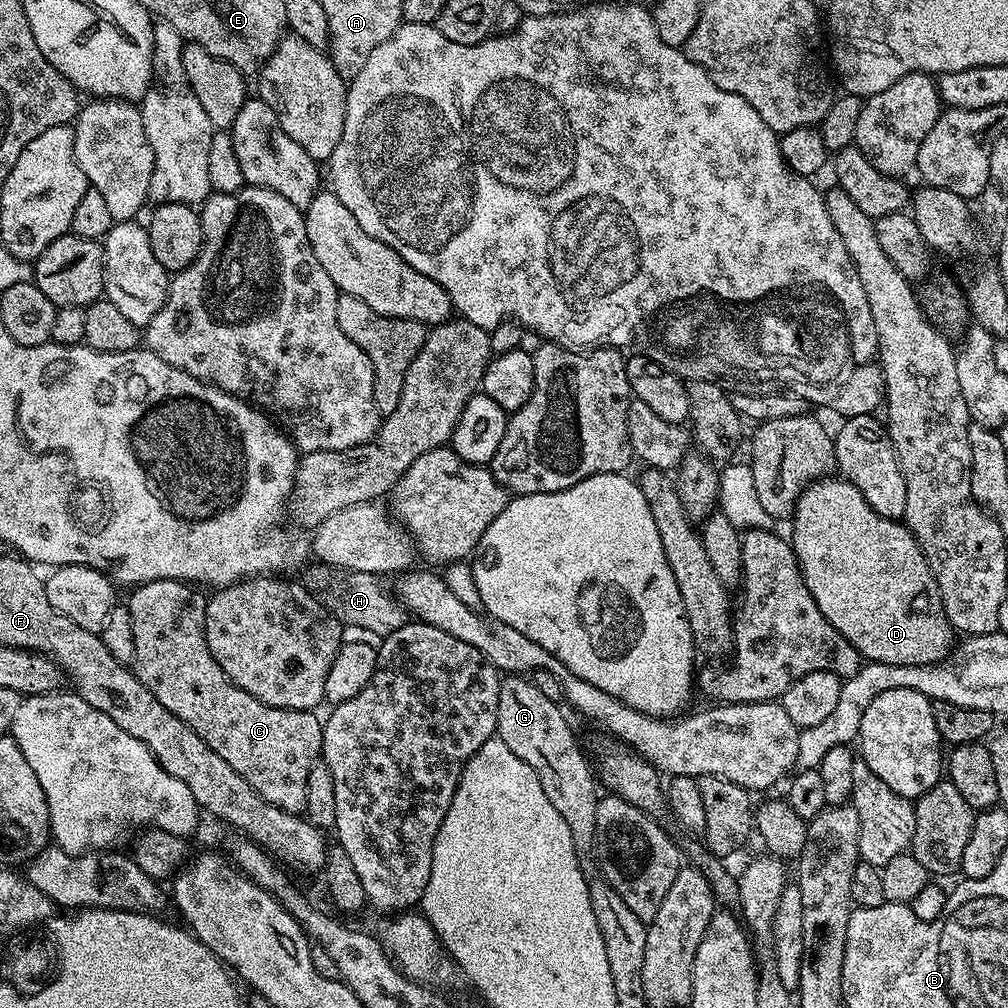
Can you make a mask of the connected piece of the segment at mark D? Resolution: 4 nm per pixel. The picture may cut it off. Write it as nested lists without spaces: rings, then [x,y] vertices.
[[[843,478],[817,480],[809,488],[805,488],[796,503],[796,511],[792,513],[790,523],[792,523],[790,543],[796,555],[796,560],[800,564],[800,573],[804,576],[806,586],[818,606],[818,610],[822,610],[826,622],[830,622],[830,626],[834,626],[834,630],[838,630],[838,634],[842,634],[842,638],[846,638],[846,642],[850,642],[850,646],[854,646],[854,650],[858,650],[865,661],[873,664],[922,666],[923,664],[937,664],[939,660],[945,660],[948,653],[954,647],[954,639],[952,640],[952,636],[954,637],[952,621],[944,615],[938,582],[934,578],[934,574],[930,570],[930,566],[926,562],[922,550],[918,546],[918,542],[907,524],[899,520],[884,518],[882,514],[875,512],[870,506],[870,502],[862,496],[862,490],[858,490],[858,486],[854,486]]]

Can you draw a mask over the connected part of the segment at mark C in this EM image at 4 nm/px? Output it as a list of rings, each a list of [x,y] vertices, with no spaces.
[[[155,580],[145,584],[137,584],[126,600],[130,610],[130,622],[134,626],[134,658],[131,667],[136,677],[170,710],[170,714],[178,714],[214,754],[224,761],[230,762],[267,804],[278,806],[287,812],[303,813],[306,806],[306,778],[310,778],[310,770],[322,756],[322,738],[324,725],[315,711],[286,710],[266,706],[258,702],[246,690],[228,681],[228,675],[214,662],[214,654],[210,654],[210,646],[206,646],[204,633],[204,615],[208,605],[205,593],[197,590],[191,583],[182,580]]]

